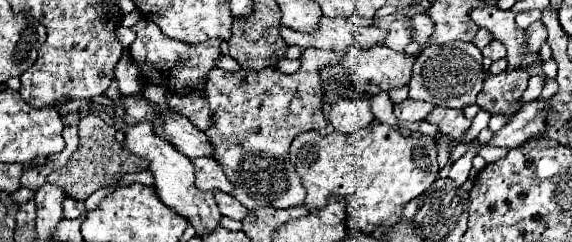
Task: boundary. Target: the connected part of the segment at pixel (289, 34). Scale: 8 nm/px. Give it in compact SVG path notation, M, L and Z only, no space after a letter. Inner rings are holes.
M322 17L318 23L318 29L314 33L300 33L292 31L284 25L280 25L280 35L286 41L286 45L298 45L302 49L316 47L316 49L328 49L336 53L346 53L348 47L372 47L380 45L386 37L386 31L374 25L358 27L350 23L348 19L330 19Z

